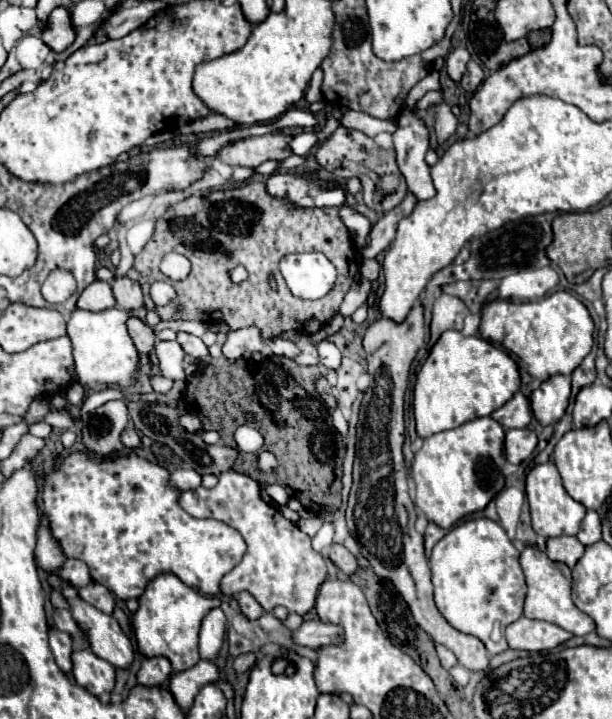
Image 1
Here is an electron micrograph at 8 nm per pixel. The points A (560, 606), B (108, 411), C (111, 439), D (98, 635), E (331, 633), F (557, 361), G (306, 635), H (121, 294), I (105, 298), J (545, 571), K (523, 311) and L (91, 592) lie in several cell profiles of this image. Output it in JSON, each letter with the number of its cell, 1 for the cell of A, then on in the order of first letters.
{"A":1,"B":2,"C":2,"D":3,"E":4,"F":5,"G":4,"H":6,"I":7,"J":1,"K":5,"L":8}

